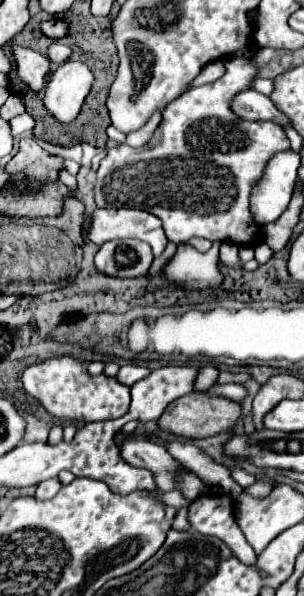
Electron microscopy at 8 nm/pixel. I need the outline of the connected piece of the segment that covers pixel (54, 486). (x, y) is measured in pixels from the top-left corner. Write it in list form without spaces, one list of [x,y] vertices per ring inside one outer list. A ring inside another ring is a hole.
[[[58,478],[44,480],[44,482],[40,482],[40,484],[38,484],[38,488],[36,488],[36,498],[40,498],[40,500],[48,500],[48,498],[56,496],[60,488],[62,488],[62,484],[60,484],[60,480],[58,480]]]

